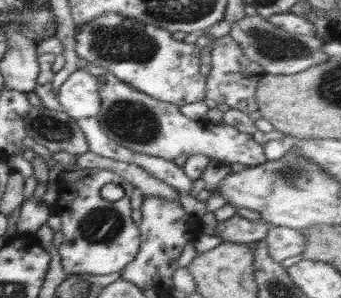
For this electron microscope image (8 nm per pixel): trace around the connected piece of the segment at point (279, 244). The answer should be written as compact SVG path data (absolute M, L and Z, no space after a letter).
M271 226L265 240L271 258L278 262L300 255L306 249L303 232L291 227Z

